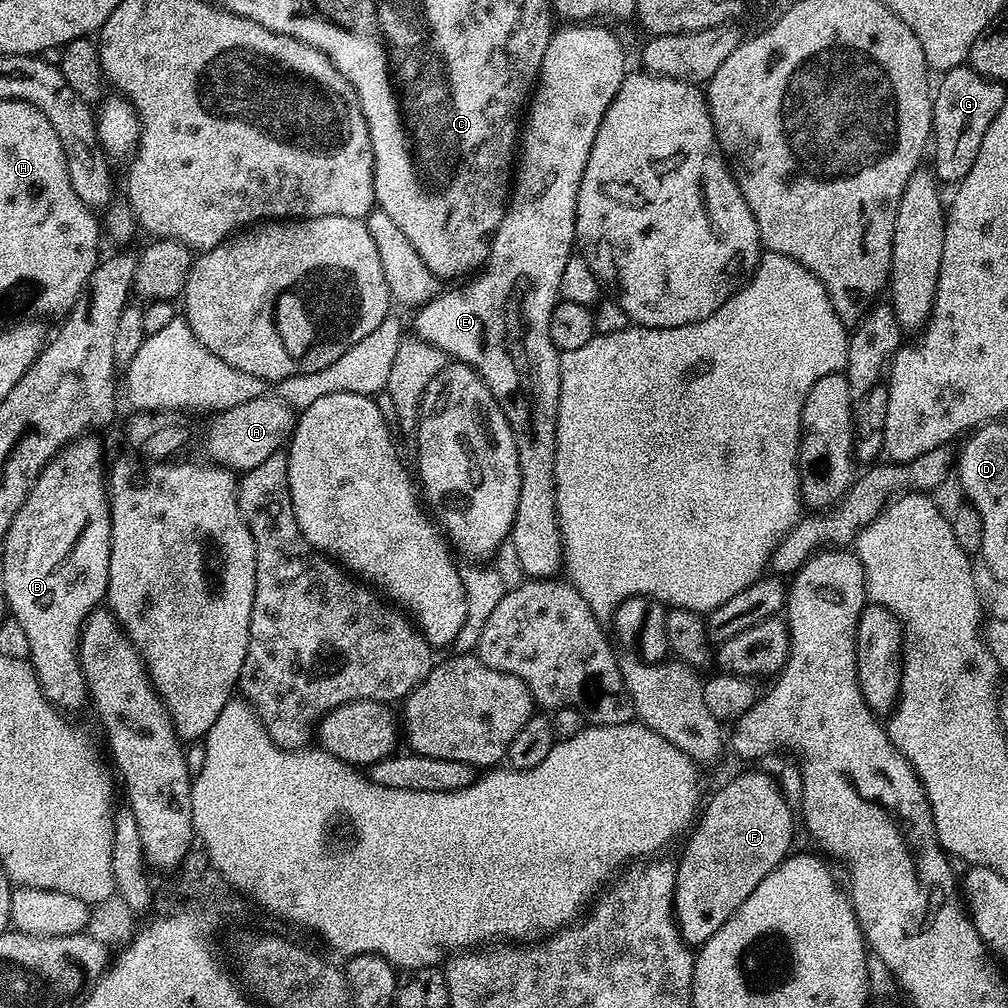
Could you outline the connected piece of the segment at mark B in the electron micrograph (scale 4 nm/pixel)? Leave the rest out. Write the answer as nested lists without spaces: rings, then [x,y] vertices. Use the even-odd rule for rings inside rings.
[[[85,434],[79,440],[73,440],[67,444],[55,458],[48,461],[48,465],[40,472],[40,476],[34,482],[26,502],[14,514],[14,518],[8,527],[8,533],[2,537],[4,544],[4,596],[8,599],[8,608],[11,619],[17,620],[26,630],[26,639],[30,642],[28,655],[32,668],[36,671],[36,677],[40,679],[40,688],[44,691],[51,704],[65,714],[72,714],[79,710],[89,699],[88,683],[84,680],[84,671],[80,668],[80,631],[84,629],[84,622],[91,612],[101,607],[102,601],[108,595],[108,579],[110,578],[110,550],[112,549],[112,515],[108,509],[108,489],[106,487],[106,460],[104,464],[104,448],[95,440],[95,435]]]

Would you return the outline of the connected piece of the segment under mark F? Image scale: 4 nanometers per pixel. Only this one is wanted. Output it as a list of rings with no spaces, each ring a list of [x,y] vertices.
[[[744,772],[733,780],[728,780],[712,797],[707,797],[684,848],[676,864],[676,885],[672,911],[676,925],[680,927],[680,937],[689,946],[699,946],[714,935],[754,894],[754,886],[773,872],[793,851],[792,835],[796,824],[792,821],[793,805],[785,798],[781,785],[776,784],[764,772]]]

